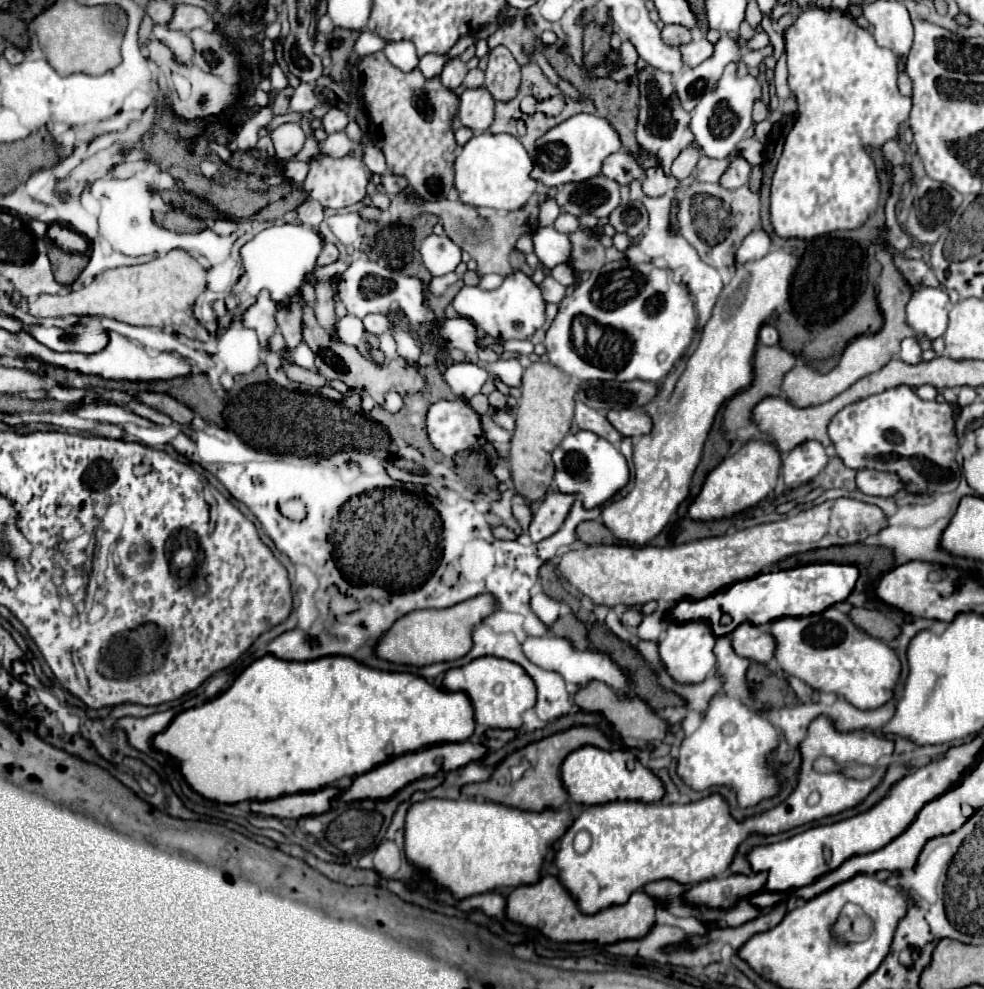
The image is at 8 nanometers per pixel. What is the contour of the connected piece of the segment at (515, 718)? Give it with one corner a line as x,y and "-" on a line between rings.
480,657
472,663
450,669
444,677
444,689
448,691
464,691
472,705
474,705
474,719
486,727
500,727
500,729
518,729
522,725
524,711
536,705
536,685
518,667
518,663
510,663
508,659
494,659
494,657

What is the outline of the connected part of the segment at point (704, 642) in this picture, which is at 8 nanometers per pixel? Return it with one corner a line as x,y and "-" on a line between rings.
688,621
688,623
670,623
658,647
660,647
660,657
666,665
666,671
678,683
702,683
716,667
716,657
712,653
714,643
716,643
716,637
706,621

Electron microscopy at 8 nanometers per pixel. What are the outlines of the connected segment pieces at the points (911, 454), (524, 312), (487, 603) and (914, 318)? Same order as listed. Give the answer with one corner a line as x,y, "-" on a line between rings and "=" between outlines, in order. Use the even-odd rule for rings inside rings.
910,387
886,389
844,407
828,427
838,457
850,469
892,471
916,489
950,493
960,483
960,469
954,461
958,439
954,429
954,409
948,403
924,401
=
516,271
504,279
504,283
494,291
482,291
478,287
462,287
456,295
454,309
460,317
470,319
476,327
484,329
486,335
492,335
496,341
504,343
508,339
530,339
536,329
540,329
546,321
546,303
538,285
=
488,593
468,599
466,603
458,603
448,609
422,609
404,615
394,623
394,627
386,633
382,643
378,643
378,657
404,663
404,665
432,665
438,661
456,661
464,657
472,649
472,629
482,623
496,609
496,599
=
920,289
912,295
906,307
908,323
914,329
914,335
928,335
930,339
942,337
948,325
950,299
944,289

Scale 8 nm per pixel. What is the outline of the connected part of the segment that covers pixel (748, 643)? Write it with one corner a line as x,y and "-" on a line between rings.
742,623
730,633
730,637
732,647
740,657
746,657
756,663
768,663
774,657
776,639
764,627

